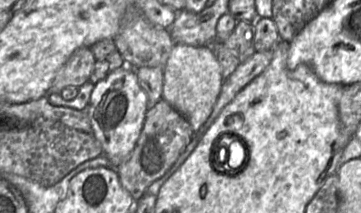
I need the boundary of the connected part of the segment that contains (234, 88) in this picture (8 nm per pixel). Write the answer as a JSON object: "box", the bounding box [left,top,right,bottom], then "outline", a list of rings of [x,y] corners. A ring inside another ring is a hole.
{"box":[170,49,273,174],"outline":[[[273,49],[264,52],[256,51],[247,59],[241,61],[236,70],[228,78],[224,79],[220,94],[210,117],[197,132],[194,132],[191,142],[171,167],[170,171],[173,171],[172,174],[174,174],[190,156],[202,136],[214,123],[223,108],[227,106],[247,84],[266,69],[272,57]]]}

